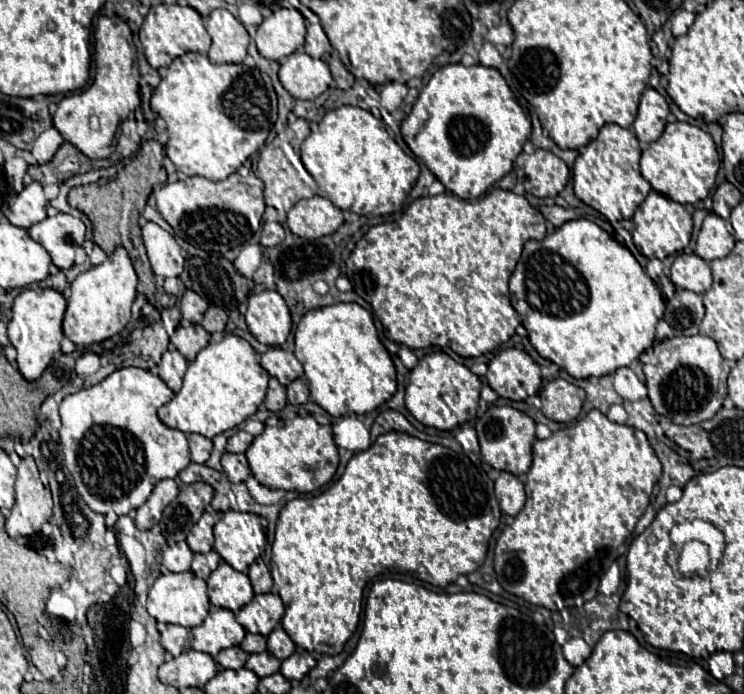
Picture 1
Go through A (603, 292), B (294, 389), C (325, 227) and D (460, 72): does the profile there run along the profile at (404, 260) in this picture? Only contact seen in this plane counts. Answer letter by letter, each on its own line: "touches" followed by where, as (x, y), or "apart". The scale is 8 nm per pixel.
A: touches (522, 250)
B: apart
C: apart
D: touches (467, 199)

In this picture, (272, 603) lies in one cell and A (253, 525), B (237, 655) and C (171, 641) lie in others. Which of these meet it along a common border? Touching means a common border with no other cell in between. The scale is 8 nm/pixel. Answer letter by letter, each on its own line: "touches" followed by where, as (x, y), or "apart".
A: apart
B: apart
C: apart

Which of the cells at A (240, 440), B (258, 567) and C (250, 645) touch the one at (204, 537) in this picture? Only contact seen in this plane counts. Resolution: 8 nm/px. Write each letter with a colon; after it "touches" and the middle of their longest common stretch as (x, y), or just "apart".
A: apart
B: apart
C: apart

